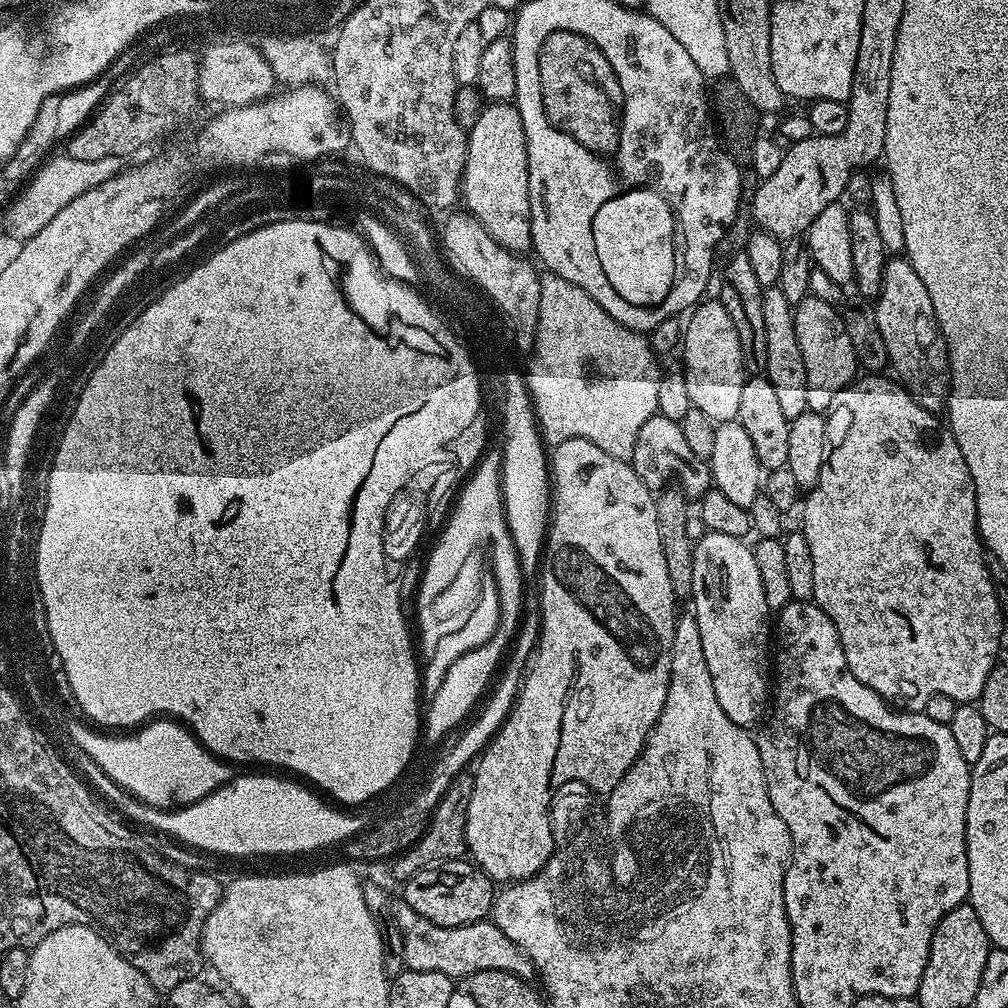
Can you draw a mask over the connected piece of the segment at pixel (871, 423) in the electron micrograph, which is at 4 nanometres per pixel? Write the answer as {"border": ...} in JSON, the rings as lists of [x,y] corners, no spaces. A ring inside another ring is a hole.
{"border":[[[868,378],[872,380],[857,379],[855,382],[843,388],[841,392],[837,392],[834,400],[837,405],[841,404],[848,416],[848,429],[844,432],[844,437],[840,440],[840,445],[836,449],[829,451],[824,457],[824,463],[820,466],[820,473],[818,474],[818,482],[811,490],[803,497],[802,506],[804,504],[804,526],[802,526],[802,533],[805,536],[806,545],[810,550],[810,559],[813,562],[814,572],[814,586],[812,600],[822,611],[830,618],[830,622],[834,626],[834,630],[838,630],[838,638],[842,650],[846,654],[846,662],[848,668],[854,674],[854,678],[858,678],[858,682],[862,682],[866,686],[870,686],[875,692],[879,692],[885,698],[893,698],[901,692],[908,700],[919,700],[925,702],[930,699],[932,695],[946,695],[955,702],[972,702],[975,701],[982,694],[982,690],[986,686],[986,678],[992,673],[993,668],[998,663],[996,655],[1000,652],[1000,600],[996,597],[996,588],[992,585],[992,576],[988,573],[988,564],[984,561],[986,557],[986,548],[980,539],[980,530],[976,523],[976,487],[973,485],[972,476],[966,466],[966,458],[962,458],[962,454],[958,450],[955,442],[955,437],[947,427],[942,426],[922,408],[918,401],[915,400],[915,395],[908,393],[895,379],[880,380],[884,378]]]}

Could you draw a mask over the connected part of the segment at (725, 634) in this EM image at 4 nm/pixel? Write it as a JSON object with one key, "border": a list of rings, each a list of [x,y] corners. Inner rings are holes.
{"border":[[[705,531],[704,535],[695,541],[693,547],[693,592],[690,600],[692,604],[696,603],[694,613],[698,624],[698,634],[702,638],[702,654],[706,654],[706,666],[710,666],[710,678],[714,686],[714,694],[718,694],[718,704],[726,710],[726,718],[730,718],[730,722],[752,726],[752,723],[760,715],[762,715],[761,717],[765,715],[770,704],[770,652],[768,656],[768,640],[770,644],[770,620],[768,624],[768,617],[770,617],[770,611],[766,604],[766,592],[763,590],[763,580],[755,562],[755,554],[753,549],[744,543],[745,541],[741,537],[710,531]]]}

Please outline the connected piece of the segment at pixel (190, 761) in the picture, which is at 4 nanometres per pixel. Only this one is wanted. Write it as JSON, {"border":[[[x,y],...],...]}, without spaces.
{"border":[[[178,714],[176,726],[162,724],[150,728],[144,722],[138,722],[134,738],[102,738],[102,742],[98,744],[100,752],[90,754],[90,758],[98,762],[98,766],[115,784],[137,800],[143,800],[145,804],[152,804],[155,808],[172,810],[172,800],[192,800],[192,796],[206,795],[204,776],[222,778],[224,770],[224,778],[230,778],[230,770],[214,762],[198,748],[198,734],[186,728],[188,717],[189,715]]]}

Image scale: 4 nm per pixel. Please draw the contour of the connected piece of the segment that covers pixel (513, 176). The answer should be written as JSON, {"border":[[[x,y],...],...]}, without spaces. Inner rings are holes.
{"border":[[[489,103],[488,109],[472,124],[468,137],[468,158],[464,161],[462,177],[462,200],[468,203],[467,211],[493,237],[502,248],[513,254],[524,254],[532,248],[532,222],[528,201],[528,142],[529,133],[524,133],[524,120],[515,103]]]}

